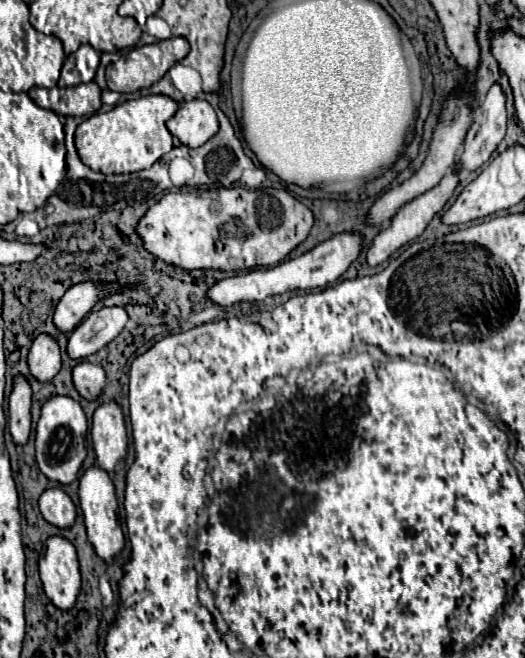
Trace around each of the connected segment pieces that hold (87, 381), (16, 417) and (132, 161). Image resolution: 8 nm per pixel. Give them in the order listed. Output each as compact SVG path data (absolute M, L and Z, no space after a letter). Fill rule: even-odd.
M82 361L72 369L72 381L84 399L94 401L104 389L106 375L100 365L94 365L90 361Z
M24 375L14 377L14 387L8 399L8 423L10 433L14 437L16 445L24 445L30 435L30 401L32 401L32 389Z
M146 95L134 101L126 101L122 105L116 105L114 109L106 113L96 113L82 121L76 129L76 149L84 165L88 165L92 171L100 171L104 175L118 175L118 173L132 173L140 169L148 169L148 165L154 165L164 153L172 149L172 135L166 129L166 121L178 111L178 103L172 101L172 97L164 95Z

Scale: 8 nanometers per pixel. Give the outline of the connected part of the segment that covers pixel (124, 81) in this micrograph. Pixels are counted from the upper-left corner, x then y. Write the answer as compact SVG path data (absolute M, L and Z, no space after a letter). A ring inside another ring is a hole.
M172 37L168 41L160 41L160 43L136 47L126 57L122 57L120 61L116 61L106 68L107 87L108 89L112 89L112 91L118 91L118 93L132 93L132 91L148 89L150 85L154 85L156 81L160 81L164 77L164 73L174 63L178 63L180 59L184 59L186 53L188 53L188 41L184 37Z

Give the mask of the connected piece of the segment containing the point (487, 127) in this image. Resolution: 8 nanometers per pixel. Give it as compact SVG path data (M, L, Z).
M494 83L484 101L478 105L472 117L472 127L466 135L464 149L456 161L456 169L478 169L486 163L492 151L506 135L506 95L498 83Z

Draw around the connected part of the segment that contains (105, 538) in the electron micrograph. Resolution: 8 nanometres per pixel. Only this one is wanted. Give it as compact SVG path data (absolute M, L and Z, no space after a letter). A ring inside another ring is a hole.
M92 465L90 469L86 469L80 477L78 497L80 497L80 507L84 513L84 523L88 529L90 543L94 545L96 553L102 559L112 559L118 551L122 551L124 535L122 535L120 521L118 521L118 501L114 495L114 483L112 483L110 475L104 469L100 469L98 465Z

